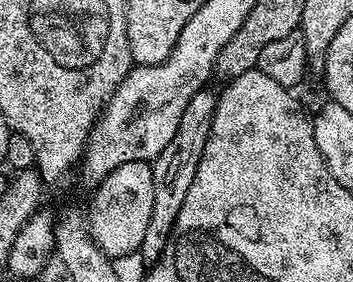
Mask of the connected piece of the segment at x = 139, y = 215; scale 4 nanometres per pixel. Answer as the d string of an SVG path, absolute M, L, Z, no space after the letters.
M149 161L126 162L96 185L86 211L86 227L96 245L110 258L139 252L150 210L154 207L154 174Z

